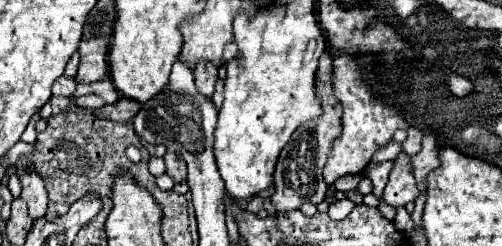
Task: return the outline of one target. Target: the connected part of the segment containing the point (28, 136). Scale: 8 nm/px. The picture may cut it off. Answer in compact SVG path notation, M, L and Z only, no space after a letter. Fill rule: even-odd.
M37 112L36 114L34 114L32 116L29 124L27 125L25 131L23 132L23 134L21 136L22 141L32 143L32 144L35 143L36 137L37 137L35 125L36 125L36 122L38 120L40 120L40 118L41 118L41 116L40 116L39 112Z

